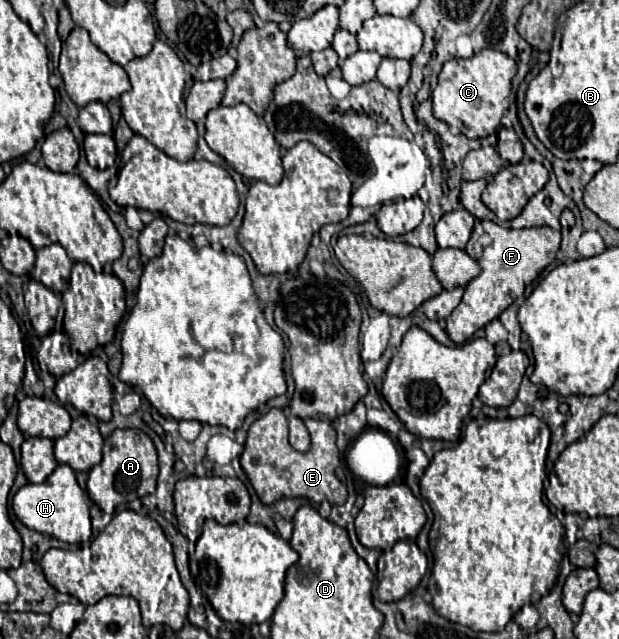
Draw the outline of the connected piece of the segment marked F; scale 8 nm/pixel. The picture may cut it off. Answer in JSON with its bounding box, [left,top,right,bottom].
[446,220,560,344]

